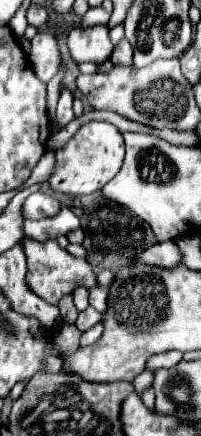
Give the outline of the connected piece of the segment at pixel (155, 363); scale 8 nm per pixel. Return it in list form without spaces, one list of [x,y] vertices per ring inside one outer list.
[[[167,351],[167,353],[151,355],[151,359],[147,361],[145,369],[155,371],[155,369],[159,369],[159,367],[171,367],[171,365],[177,365],[179,359],[181,359],[181,353],[179,353],[179,351]]]

